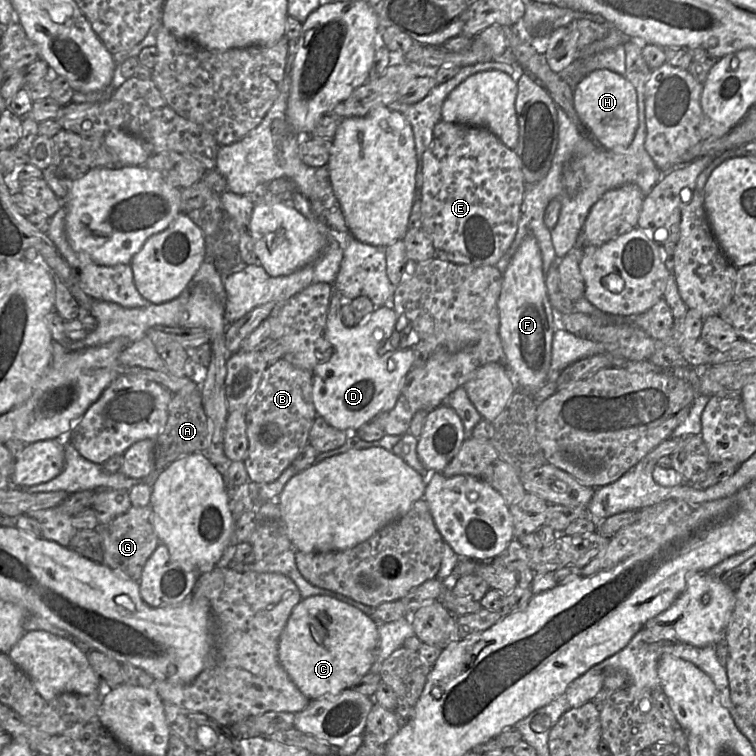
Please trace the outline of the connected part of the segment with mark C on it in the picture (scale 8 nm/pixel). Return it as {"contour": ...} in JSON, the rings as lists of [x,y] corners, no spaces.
{"contour":[[[314,595],[294,607],[279,637],[278,659],[297,688],[310,700],[351,689],[377,658],[378,623],[358,608],[335,598]]]}

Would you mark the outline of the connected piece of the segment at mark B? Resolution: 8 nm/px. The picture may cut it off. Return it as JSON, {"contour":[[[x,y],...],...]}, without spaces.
{"contour":[[[281,358],[264,371],[261,382],[244,413],[248,448],[244,465],[252,482],[269,483],[276,480],[308,443],[308,436],[316,410],[312,400],[311,372],[295,367]]]}

